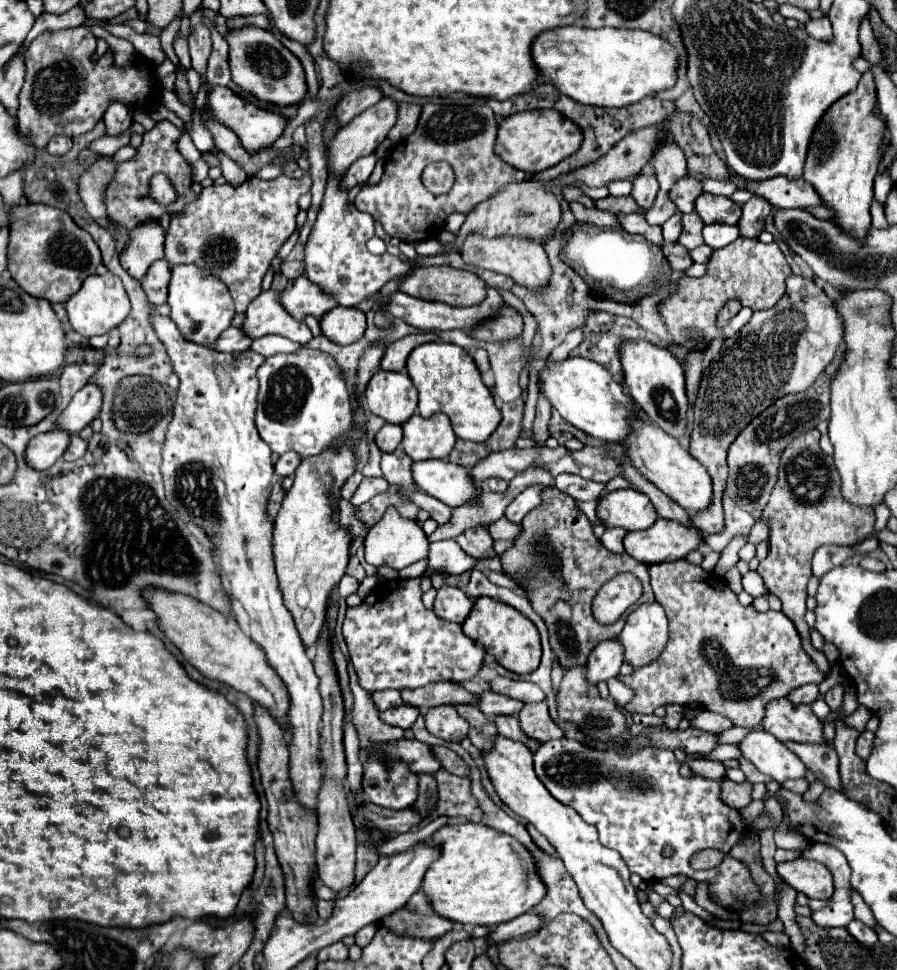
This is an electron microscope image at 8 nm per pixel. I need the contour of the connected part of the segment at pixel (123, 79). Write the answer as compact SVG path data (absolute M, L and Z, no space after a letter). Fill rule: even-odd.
M65 28L43 32L27 48L27 76L19 92L17 120L23 132L35 136L35 144L45 148L53 136L67 134L71 138L91 132L99 120L103 120L111 102L121 102L139 112L153 112L161 100L161 84L155 76L155 66L149 60L131 62L115 68L115 52L109 48L105 56L95 64L91 54L95 52L95 36L85 28Z

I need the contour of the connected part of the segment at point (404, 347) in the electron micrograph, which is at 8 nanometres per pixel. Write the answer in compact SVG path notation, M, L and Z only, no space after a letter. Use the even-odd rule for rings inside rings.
M419 332L419 334L411 334L405 336L401 340L395 340L393 344L387 346L383 360L381 360L381 370L389 370L389 372L405 372L405 360L409 356L409 352L425 342L435 342L439 340L439 336L435 332Z

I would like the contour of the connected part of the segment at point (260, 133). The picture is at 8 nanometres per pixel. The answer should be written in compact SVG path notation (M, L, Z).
M213 86L207 98L207 106L211 108L211 116L215 116L215 120L231 126L231 130L239 136L239 140L243 140L245 148L263 148L263 146L271 146L285 130L285 126L289 124L291 118L287 118L281 112L271 112L271 110L263 110L259 106L255 106L253 102L247 102L243 98L239 98L231 88L227 86Z

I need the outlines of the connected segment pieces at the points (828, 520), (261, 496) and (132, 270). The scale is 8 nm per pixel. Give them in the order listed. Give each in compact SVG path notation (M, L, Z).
M811 430L795 438L785 448L779 466L779 480L771 492L769 504L761 512L761 518L769 524L770 551L769 556L759 564L757 572L765 580L767 588L783 602L783 614L789 616L799 628L807 654L813 658L817 668L827 674L831 664L827 662L825 654L811 644L809 626L805 622L805 596L807 582L811 578L811 558L823 544L847 546L871 536L875 530L873 508L857 506L843 498L839 472L833 458L823 454L819 448L819 430Z
M151 308L151 314L149 314L149 322L157 334L157 338L163 342L165 350L167 350L167 356L171 360L171 366L173 366L173 372L179 376L179 392L177 392L177 398L175 398L175 404L173 404L173 416L171 416L171 422L167 426L167 436L165 436L165 444L163 444L163 460L161 460L161 476L163 476L163 484L165 484L165 496L169 500L169 504L175 506L177 512L187 512L187 520L201 528L205 532L205 536L209 538L207 546L211 546L221 562L221 572L229 578L229 584L231 584L231 596L241 602L241 606L247 610L249 614L249 620L251 620L251 640L257 642L265 654L267 654L267 660L269 664L275 668L275 672L279 674L279 678L285 682L287 690L289 690L289 698L291 698L291 708L289 708L289 754L291 754L291 782L297 790L297 796L301 800L303 806L307 808L315 808L317 806L317 790L321 786L321 778L323 778L323 768L321 768L321 762L319 762L319 724L321 724L321 712L323 712L323 704L321 704L321 696L319 696L319 678L315 674L315 668L313 668L313 662L309 660L307 652L305 652L305 644L301 642L299 638L299 632L295 628L295 622L293 622L293 616L291 612L285 608L283 604L283 596L281 596L281 590L279 590L279 582L277 582L277 574L275 574L275 560L273 560L273 518L267 514L267 502L269 502L269 496L271 496L271 482L273 482L273 476L275 476L275 470L273 470L273 462L271 462L271 448L267 448L267 444L261 440L257 428L255 428L255 398L257 398L257 390L259 390L259 382L257 382L257 368L259 364L265 360L261 354L253 352L253 350L245 350L245 352L237 352L237 354L217 354L217 352L211 352L209 348L199 348L197 344L191 344L189 340L183 338L183 334L179 332L179 328L175 326L173 320L169 320L169 316L163 316L159 314L155 308Z
M147 220L145 224L135 226L121 252L121 266L133 278L143 278L151 262L163 258L163 242L165 232L157 220Z

